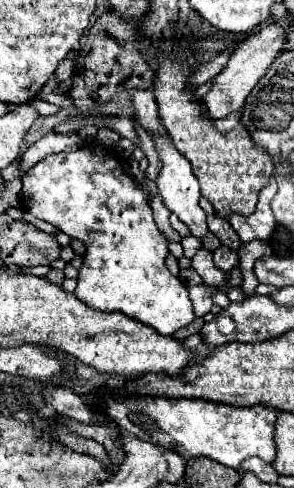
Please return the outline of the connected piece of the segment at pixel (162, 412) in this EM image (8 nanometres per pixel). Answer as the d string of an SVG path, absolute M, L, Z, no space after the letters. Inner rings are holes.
M103 395L103 411L121 431L149 441L163 449L175 451L185 461L191 457L209 457L221 465L237 469L247 457L261 457L263 461L275 461L275 423L277 409L265 405L231 407L205 399L169 399L169 397L111 397Z

